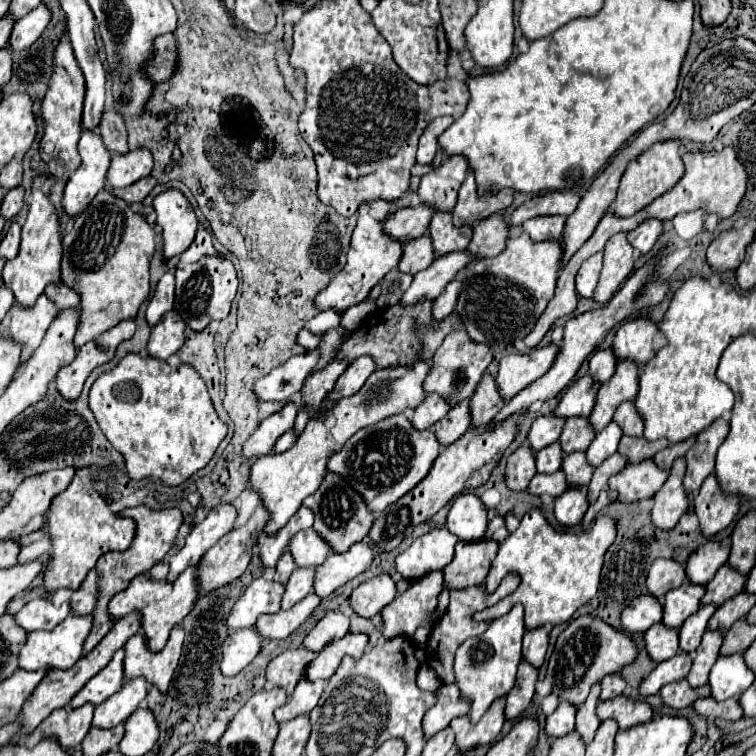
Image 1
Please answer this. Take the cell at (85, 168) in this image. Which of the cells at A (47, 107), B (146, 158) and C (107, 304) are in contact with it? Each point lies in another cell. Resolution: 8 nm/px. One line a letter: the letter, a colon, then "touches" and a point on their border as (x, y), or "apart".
A: touches (78, 152)
B: touches (108, 170)
C: touches (90, 201)

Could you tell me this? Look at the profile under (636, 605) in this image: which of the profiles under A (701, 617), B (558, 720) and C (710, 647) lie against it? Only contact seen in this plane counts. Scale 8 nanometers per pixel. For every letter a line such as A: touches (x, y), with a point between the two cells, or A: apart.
A: apart
B: apart
C: apart

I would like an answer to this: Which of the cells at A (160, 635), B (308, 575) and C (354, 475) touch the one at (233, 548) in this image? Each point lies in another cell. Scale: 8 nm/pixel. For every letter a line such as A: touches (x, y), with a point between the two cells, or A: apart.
A: touches (198, 580)
B: apart
C: apart

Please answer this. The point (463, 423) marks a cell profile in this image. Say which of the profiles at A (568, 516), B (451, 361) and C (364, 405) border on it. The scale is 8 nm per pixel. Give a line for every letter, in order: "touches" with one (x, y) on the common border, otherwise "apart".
A: apart
B: touches (460, 401)
C: apart

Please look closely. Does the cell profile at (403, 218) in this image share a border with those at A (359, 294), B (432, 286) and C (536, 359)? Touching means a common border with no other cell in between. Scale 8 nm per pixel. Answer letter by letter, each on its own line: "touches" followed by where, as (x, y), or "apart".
A: touches (390, 235)
B: apart
C: apart

